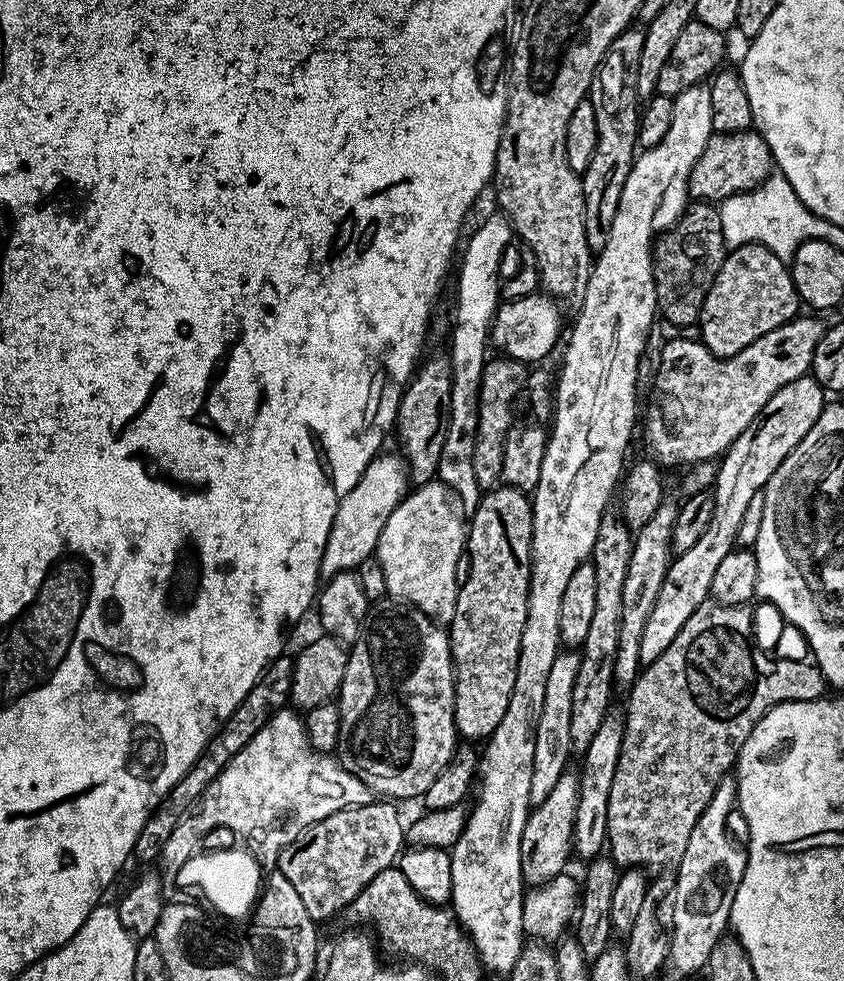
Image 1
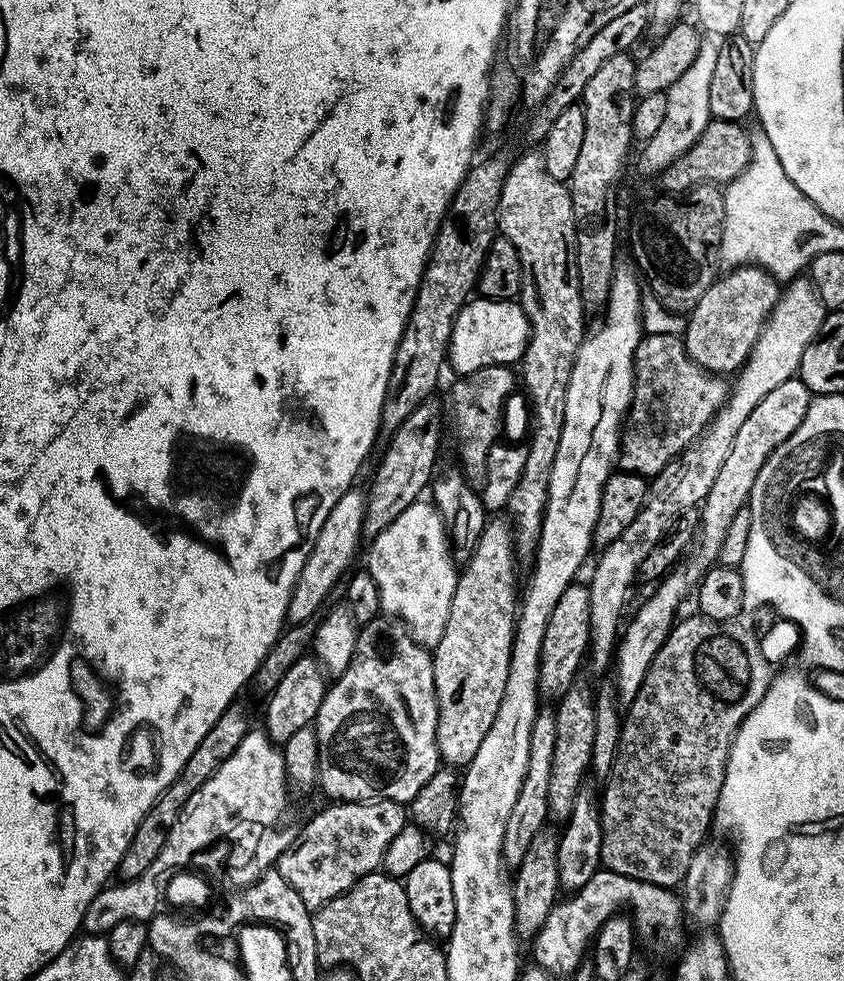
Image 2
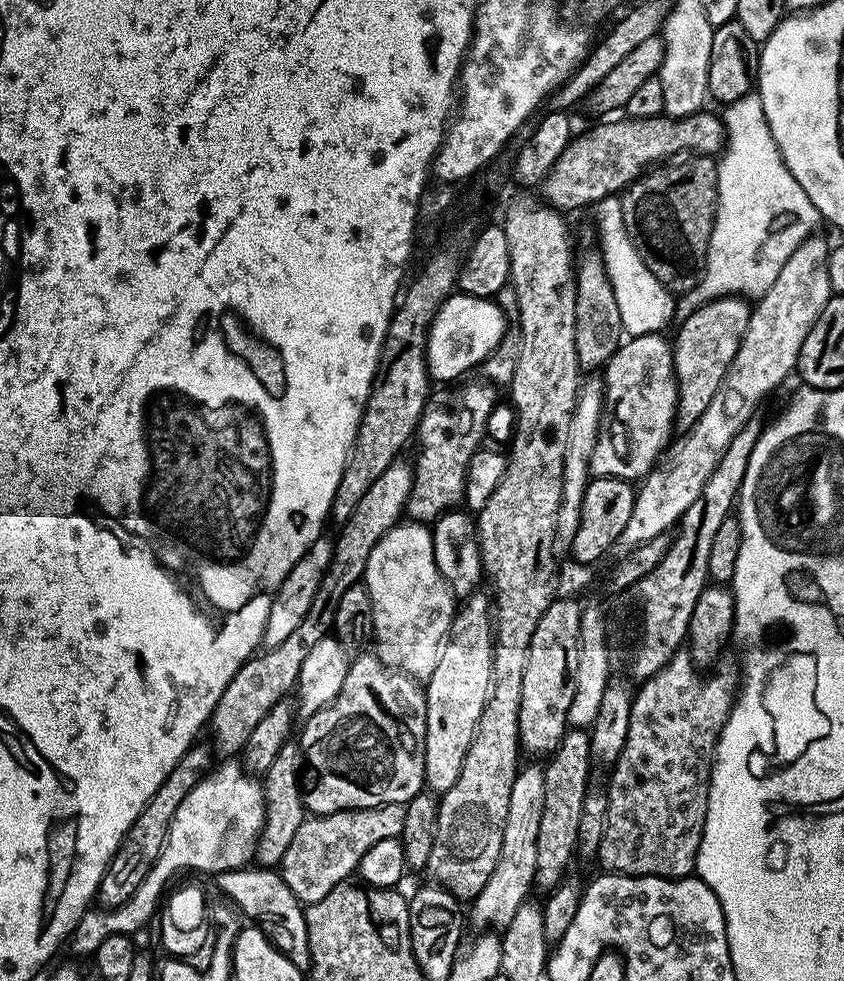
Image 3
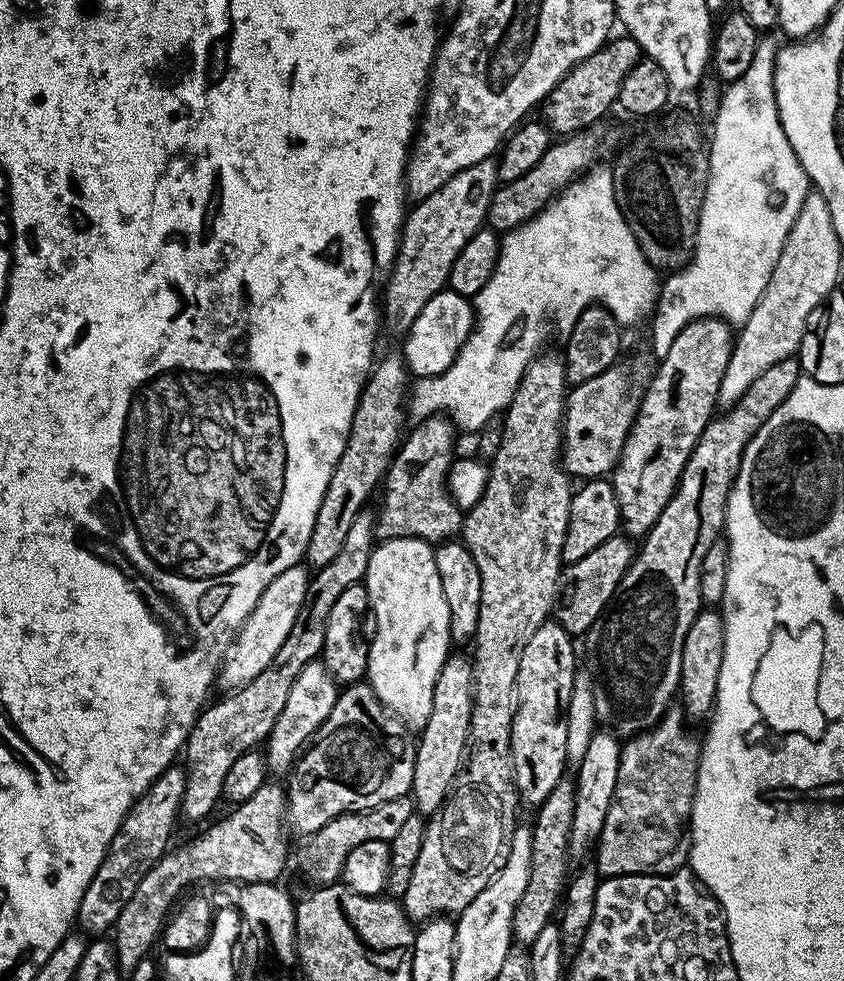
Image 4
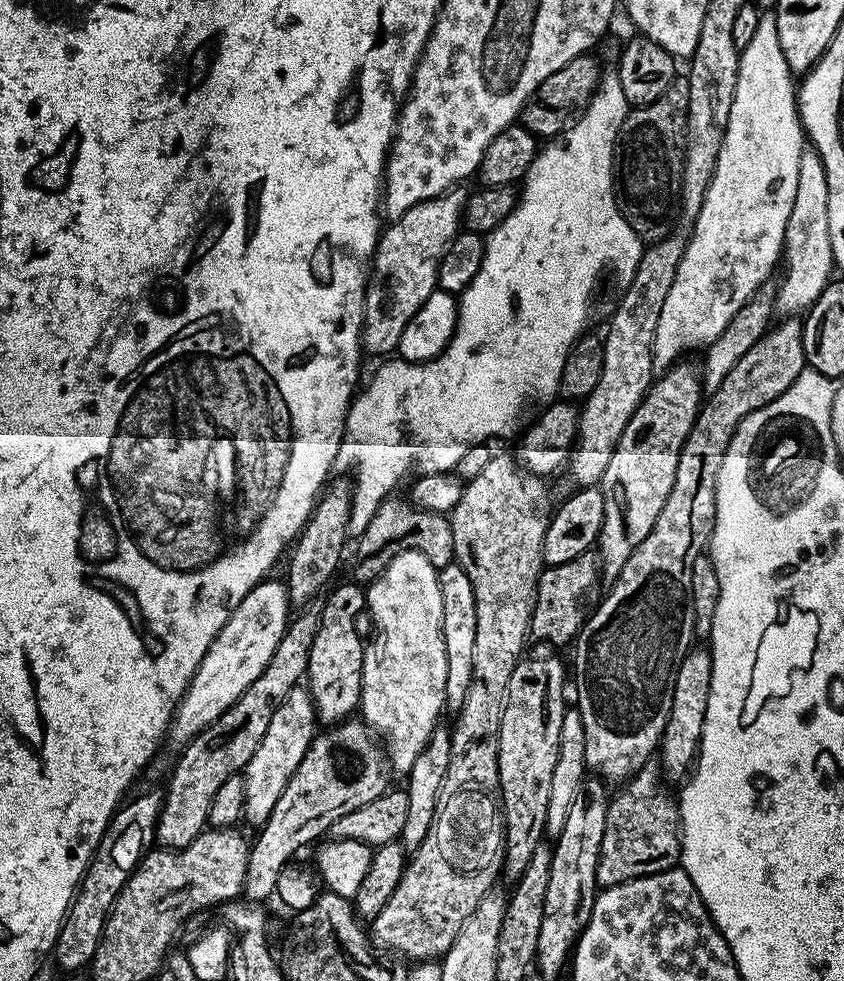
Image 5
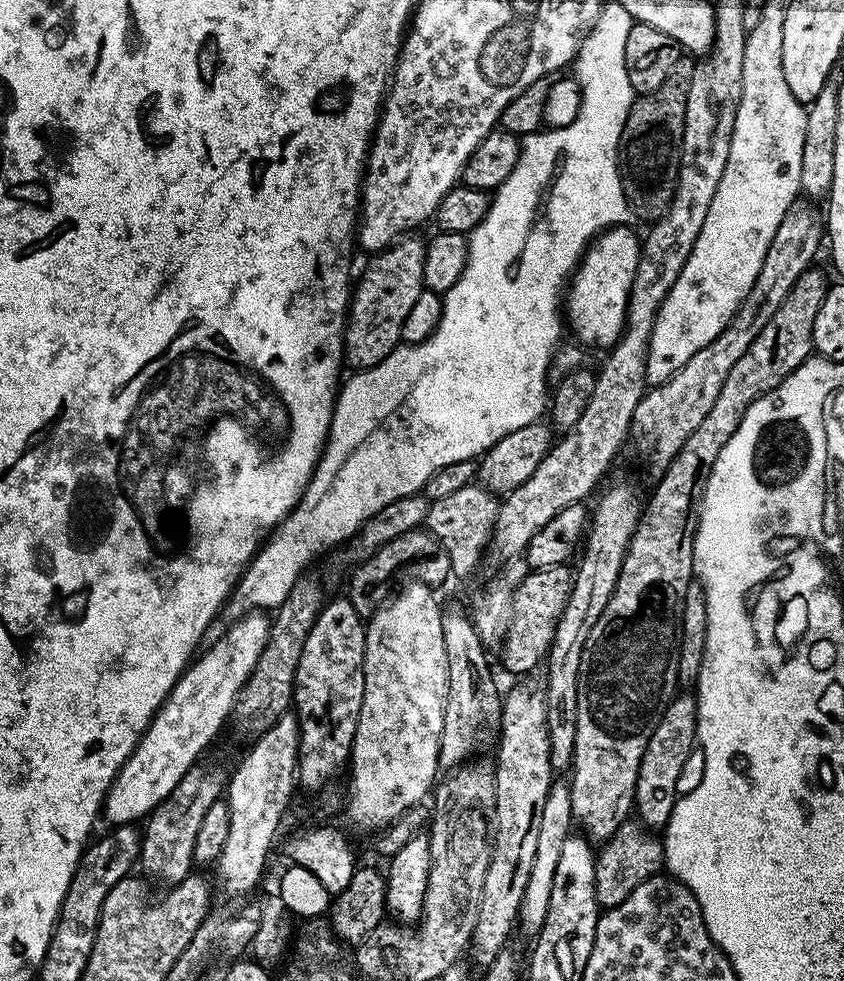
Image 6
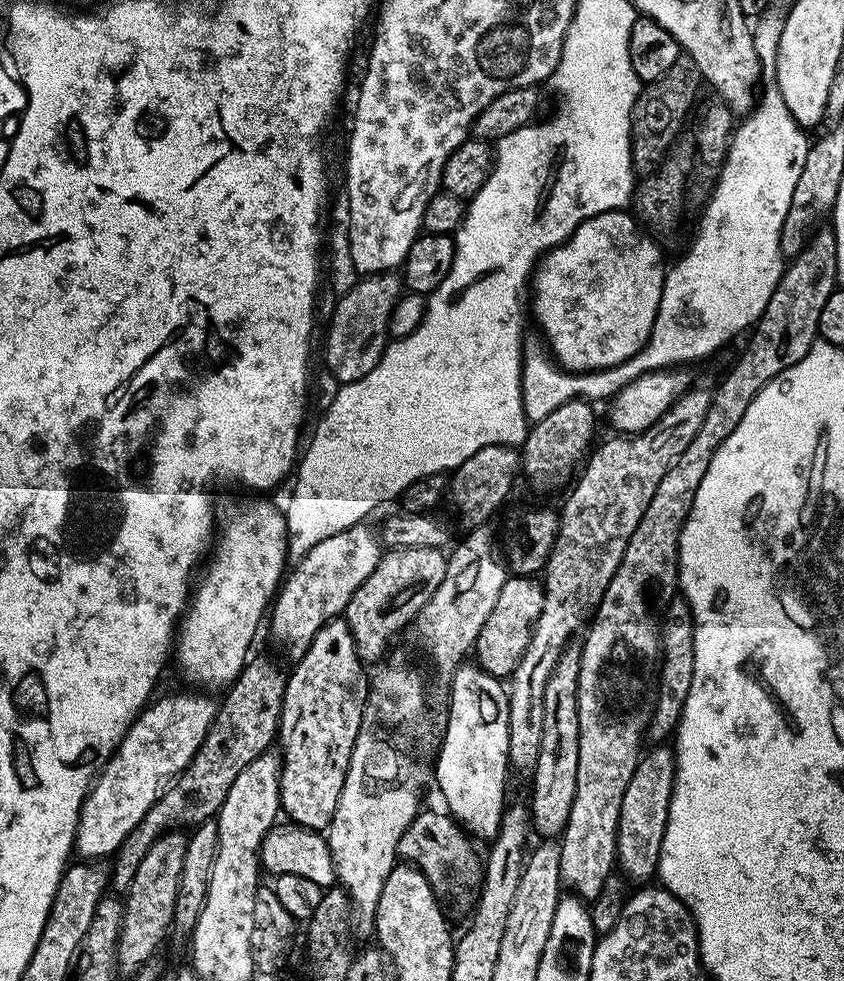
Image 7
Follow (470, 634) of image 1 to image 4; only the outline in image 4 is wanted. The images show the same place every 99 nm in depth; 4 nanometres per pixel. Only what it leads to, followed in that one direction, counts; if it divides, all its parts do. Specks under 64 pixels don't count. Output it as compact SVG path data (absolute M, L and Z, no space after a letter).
M449 655L434 686L434 706L430 706L430 718L426 726L419 729L420 741L414 744L416 757L410 799L415 811L425 818L431 818L440 811L456 775L460 773L466 755L471 713L472 661L467 655Z

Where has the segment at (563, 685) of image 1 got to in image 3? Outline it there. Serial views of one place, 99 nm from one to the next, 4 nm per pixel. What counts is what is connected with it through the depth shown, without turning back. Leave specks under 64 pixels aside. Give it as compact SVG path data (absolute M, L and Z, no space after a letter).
M539 763L528 764L517 771L514 786L510 790L510 810L506 810L506 830L502 832L502 854L498 854L498 866L494 866L494 874L490 874L490 882L486 882L477 891L476 899L470 904L470 920L476 924L497 924L502 930L514 918L518 906L529 899L528 887L533 887L536 878L536 863L538 862L538 825L542 819L542 801L546 795L544 785L544 769Z

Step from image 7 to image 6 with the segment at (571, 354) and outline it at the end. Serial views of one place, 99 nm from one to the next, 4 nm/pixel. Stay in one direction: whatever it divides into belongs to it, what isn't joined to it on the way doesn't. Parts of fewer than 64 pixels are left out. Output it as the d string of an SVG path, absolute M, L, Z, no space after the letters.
M628 226L606 228L584 250L571 281L566 289L566 324L572 327L572 332L581 345L592 348L611 349L624 332L626 310L630 290L634 286L634 274L638 270L638 262L642 255L642 240L628 229Z

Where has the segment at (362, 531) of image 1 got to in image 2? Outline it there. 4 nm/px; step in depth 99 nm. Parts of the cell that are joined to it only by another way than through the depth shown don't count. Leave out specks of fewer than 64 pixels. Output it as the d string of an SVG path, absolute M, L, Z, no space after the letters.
M356 491L344 492L342 498L334 502L330 514L326 514L326 522L322 522L322 530L318 530L318 538L302 566L302 574L298 574L298 582L290 598L288 620L292 624L309 623L325 607L324 599L335 590L336 583L340 579L341 583L346 573L353 567L352 559L355 558L356 551L360 548L360 540L362 541L364 536L364 505L366 503L365 493Z

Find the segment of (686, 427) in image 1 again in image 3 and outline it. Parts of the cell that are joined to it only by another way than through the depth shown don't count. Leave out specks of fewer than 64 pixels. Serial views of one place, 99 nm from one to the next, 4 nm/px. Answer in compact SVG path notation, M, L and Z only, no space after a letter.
M646 334L625 339L620 349L603 366L604 410L600 417L600 429L596 433L594 450L588 463L588 471L593 477L609 476L639 481L656 467L662 453L669 447L676 423L676 371L672 344L664 341L664 338L660 334Z

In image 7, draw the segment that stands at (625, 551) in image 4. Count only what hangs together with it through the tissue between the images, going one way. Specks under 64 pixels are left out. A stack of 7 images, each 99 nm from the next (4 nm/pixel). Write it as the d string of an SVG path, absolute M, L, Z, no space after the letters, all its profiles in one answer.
M513 575L505 579L502 591L498 593L498 602L494 602L494 610L490 610L490 618L486 618L476 639L474 660L482 670L486 670L486 674L497 678L511 677L518 662L522 662L522 654L526 654L526 646L530 646L543 601L544 586L539 579Z

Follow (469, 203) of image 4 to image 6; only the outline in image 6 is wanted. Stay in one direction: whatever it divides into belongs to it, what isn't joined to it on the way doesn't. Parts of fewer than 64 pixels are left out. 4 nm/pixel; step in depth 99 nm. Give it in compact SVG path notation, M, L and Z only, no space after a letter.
M405 234L383 252L375 253L365 266L360 281L357 284L355 281L351 289L344 322L344 360L352 370L378 366L382 358L400 347L402 322L406 322L406 314L410 314L418 294L426 291L422 278L426 244L423 239L420 241L412 235L416 234Z

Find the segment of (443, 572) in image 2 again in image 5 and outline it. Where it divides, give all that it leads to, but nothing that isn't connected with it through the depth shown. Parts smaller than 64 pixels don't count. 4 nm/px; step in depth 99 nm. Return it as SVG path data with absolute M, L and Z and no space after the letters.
M405 550L399 552L369 584L372 585L367 585L366 588L366 608L369 613L372 611L373 632L372 641L370 639L367 641L364 650L359 711L362 713L364 723L382 737L382 743L388 753L388 762L392 765L393 773L406 774L414 766L414 762L418 759L418 754L422 754L422 750L430 742L434 730L441 723L440 711L445 711L446 708L446 646L442 638L442 590L440 589L440 577L437 568L431 564L423 551Z

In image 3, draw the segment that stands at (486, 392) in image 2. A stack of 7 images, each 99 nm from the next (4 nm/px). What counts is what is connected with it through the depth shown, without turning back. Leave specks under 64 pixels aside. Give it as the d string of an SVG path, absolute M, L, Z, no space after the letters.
M491 383L448 386L445 392L433 391L422 410L414 444L420 449L412 464L412 489L406 516L409 521L431 525L443 514L461 507L470 458L485 443L484 427L492 416L497 389Z

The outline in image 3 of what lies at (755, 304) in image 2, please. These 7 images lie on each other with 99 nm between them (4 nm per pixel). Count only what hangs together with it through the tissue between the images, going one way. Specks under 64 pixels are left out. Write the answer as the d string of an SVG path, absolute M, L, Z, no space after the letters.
M739 295L718 297L694 310L685 320L679 321L676 340L672 344L672 357L676 371L676 423L680 430L692 428L706 414L710 398L722 386L734 354L746 334L746 326L752 317L752 308L747 299Z

